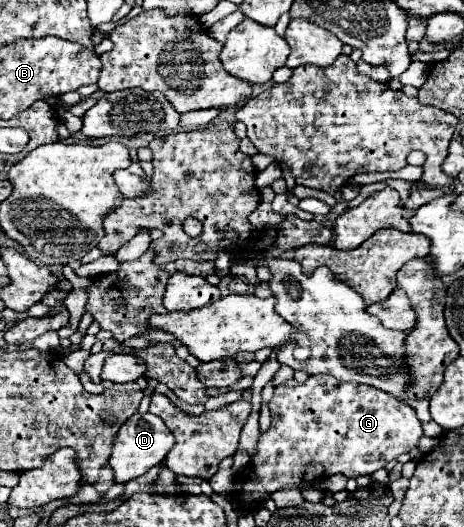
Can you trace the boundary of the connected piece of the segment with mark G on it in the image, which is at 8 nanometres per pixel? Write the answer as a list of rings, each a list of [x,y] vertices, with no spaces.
[[[313,375],[305,383],[287,381],[277,385],[269,407],[273,417],[271,427],[259,435],[257,451],[251,457],[251,465],[235,475],[235,487],[231,491],[231,499],[235,499],[237,503],[241,497],[245,511],[259,509],[263,501],[267,501],[275,491],[307,489],[307,485],[303,487],[301,481],[312,484],[318,479],[337,473],[343,473],[345,477],[373,475],[377,469],[385,467],[387,461],[397,459],[401,453],[409,453],[423,435],[421,423],[417,421],[417,415],[409,405],[369,385],[337,383],[329,375]]]

